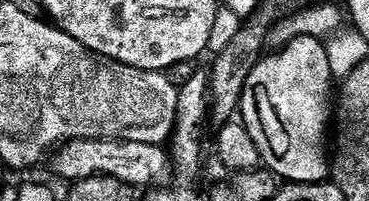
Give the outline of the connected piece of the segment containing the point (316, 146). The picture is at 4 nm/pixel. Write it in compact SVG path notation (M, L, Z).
M300 36L274 52L277 52L274 56L266 55L258 60L245 79L240 123L245 124L251 138L255 138L264 167L274 176L290 184L328 181L331 160L327 148L325 152L325 127L331 124L335 81L325 44L315 36Z

